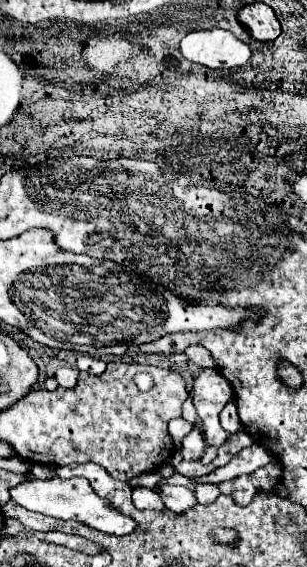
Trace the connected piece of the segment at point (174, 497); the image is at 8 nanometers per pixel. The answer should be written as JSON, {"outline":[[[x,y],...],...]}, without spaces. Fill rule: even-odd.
{"outline":[[[164,486],[160,496],[164,506],[172,512],[186,512],[198,504],[194,490],[186,486]]]}

